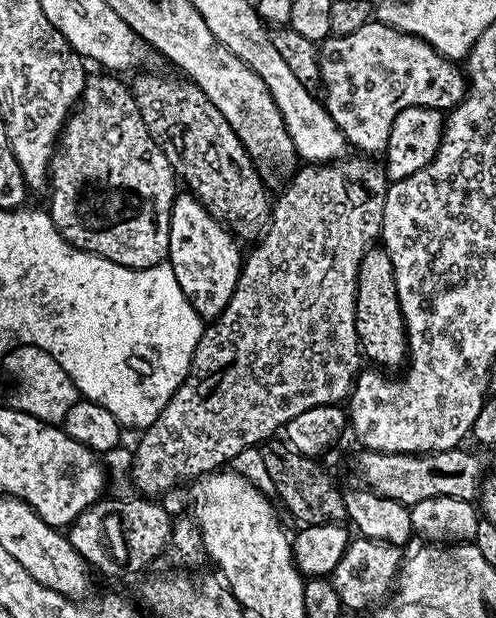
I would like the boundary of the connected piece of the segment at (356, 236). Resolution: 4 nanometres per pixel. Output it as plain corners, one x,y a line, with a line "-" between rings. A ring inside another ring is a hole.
335,162
304,165
295,172
297,175
293,177
288,188
277,199
275,196
268,226
265,227
263,235
259,236
255,244
257,247
249,255
247,252
243,260
238,285
234,289
234,297
230,297
230,305
226,305
226,309
222,309
219,317
205,326
192,354
190,369
182,385
174,393
174,397
170,397
162,413
158,413
156,420
149,427
143,428
141,435
144,436
141,437
140,444
134,447
130,483
140,490
137,492
141,496
164,497
160,495
166,494
171,487
178,486
180,479
195,481
205,475
211,475
213,471
221,470
225,465
231,464
228,463
231,459
238,458
243,451
250,450
255,443
260,445
271,440
291,419
298,417
298,413
306,413
306,409
314,409
322,405
340,405
351,396
352,389
356,385
356,376
362,370
362,364
360,364
362,352
356,328
358,271
362,257
367,253
368,248
381,238
380,227
384,223
384,206
390,186
385,168
379,162
377,163
368,163
365,167
340,167
344,165
337,165

